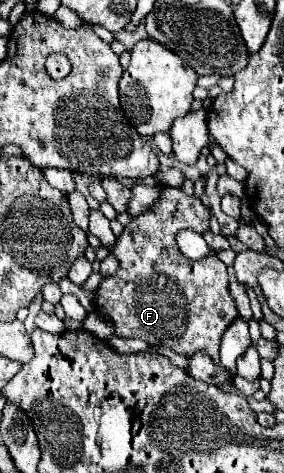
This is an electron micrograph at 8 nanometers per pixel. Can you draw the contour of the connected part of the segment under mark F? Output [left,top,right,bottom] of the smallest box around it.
[95,186,239,364]

